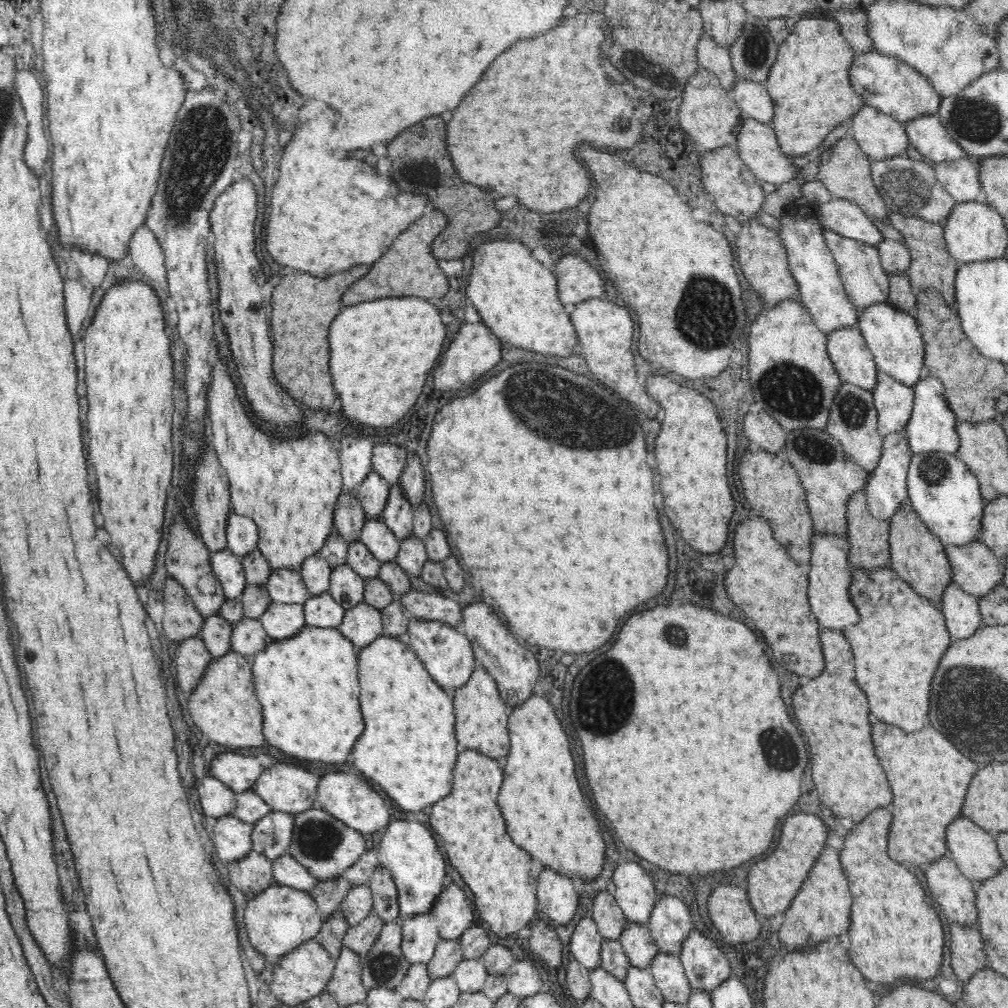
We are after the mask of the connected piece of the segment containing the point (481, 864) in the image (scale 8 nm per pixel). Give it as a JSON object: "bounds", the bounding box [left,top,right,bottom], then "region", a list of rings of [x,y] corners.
{"bounds":[426,749,542,939],"region":[[[464,749],[458,754],[453,776],[452,792],[440,802],[436,801],[426,812],[430,814],[432,828],[442,838],[452,866],[460,872],[474,896],[477,916],[488,924],[488,930],[504,939],[539,915],[537,885],[542,866],[538,862],[534,864],[530,854],[514,846],[506,834],[506,822],[496,804],[504,780],[500,764],[474,749]]]}

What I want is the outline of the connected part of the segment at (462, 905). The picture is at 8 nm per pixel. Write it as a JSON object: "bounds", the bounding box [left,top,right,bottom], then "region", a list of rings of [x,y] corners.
{"bounds":[431,882,475,940],"region":[[[446,882],[431,911],[438,920],[441,938],[457,940],[472,925],[475,912],[470,903],[462,886],[455,882]]]}

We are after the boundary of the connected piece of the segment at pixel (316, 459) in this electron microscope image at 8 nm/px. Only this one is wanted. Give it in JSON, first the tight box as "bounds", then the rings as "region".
{"bounds":[207,352,343,572],"region":[[[217,352],[207,395],[207,416],[210,441],[229,480],[231,508],[236,514],[251,518],[257,524],[257,548],[268,559],[272,569],[292,569],[300,572],[302,563],[317,554],[333,529],[333,514],[338,498],[343,494],[337,443],[324,432],[314,431],[304,436],[278,437],[260,428],[248,415],[232,378],[224,355]]]}

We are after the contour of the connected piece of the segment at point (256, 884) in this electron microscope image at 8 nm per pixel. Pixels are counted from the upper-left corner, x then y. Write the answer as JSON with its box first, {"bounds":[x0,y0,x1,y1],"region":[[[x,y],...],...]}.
{"bounds":[228,848,275,898],"region":[[[252,848],[240,861],[228,866],[232,886],[245,898],[275,884],[273,862]]]}

